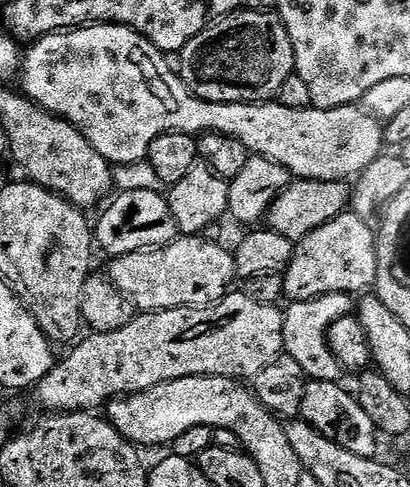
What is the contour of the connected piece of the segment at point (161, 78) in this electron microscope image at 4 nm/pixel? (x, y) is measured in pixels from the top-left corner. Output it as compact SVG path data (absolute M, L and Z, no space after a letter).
M91 24L65 32L46 34L40 39L31 41L29 46L30 51L28 51L27 54L25 51L20 58L20 79L22 78L22 86L20 85L21 93L25 94L27 98L31 98L40 108L52 112L58 118L63 118L65 122L70 122L71 125L85 136L88 140L88 144L92 144L92 148L96 148L96 152L100 152L100 156L104 156L104 160L114 166L123 166L124 164L143 161L152 140L154 140L158 134L171 134L174 130L181 134L192 134L195 136L201 136L207 133L223 134L229 138L234 138L240 144L244 144L244 148L251 155L259 158L267 158L268 160L281 164L281 166L295 179L307 178L308 180L324 180L325 182L350 180L361 174L364 168L368 168L368 164L372 164L372 160L376 160L384 152L383 123L371 113L367 113L366 110L358 104L353 106L341 106L340 108L332 108L331 110L315 110L313 108L297 110L296 108L284 108L276 100L267 100L264 102L206 102L203 98L198 98L196 95L191 94L190 89L183 84L181 77L179 77L171 67L171 71L166 67L166 62L162 59L165 58L163 51L155 48L148 39L140 37L135 30L129 30L126 26Z

